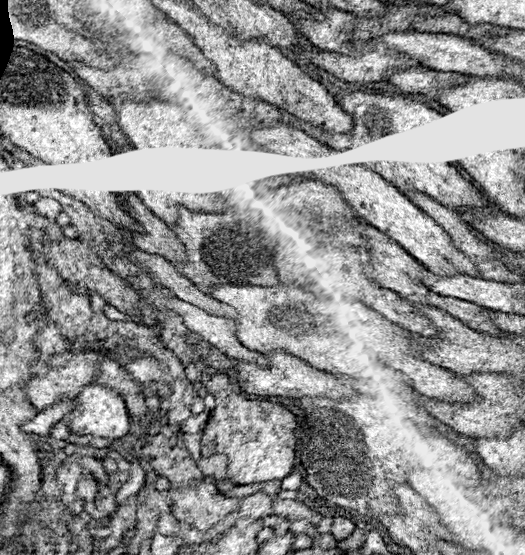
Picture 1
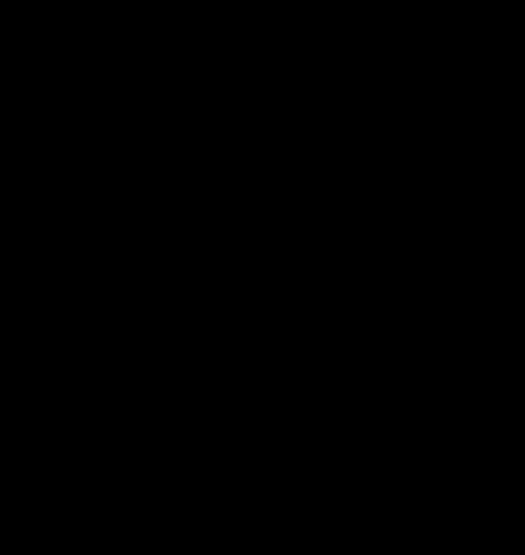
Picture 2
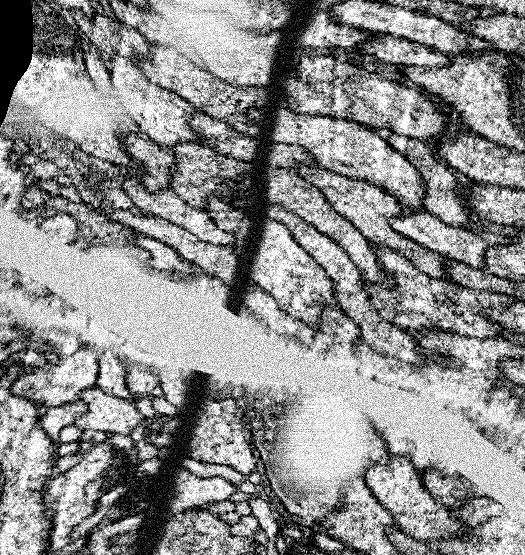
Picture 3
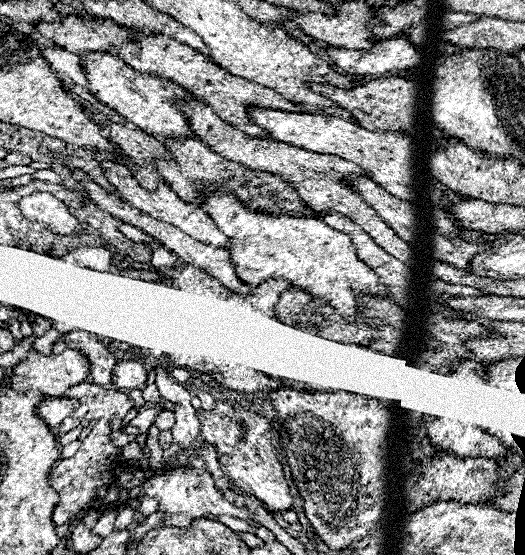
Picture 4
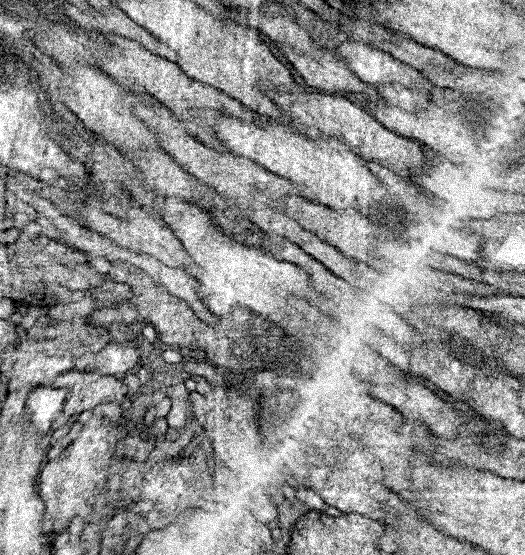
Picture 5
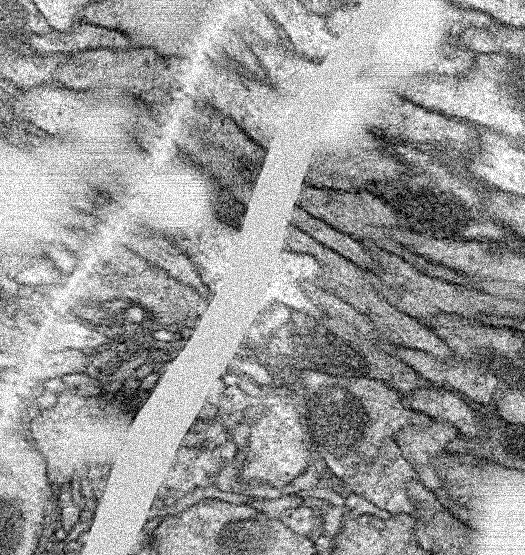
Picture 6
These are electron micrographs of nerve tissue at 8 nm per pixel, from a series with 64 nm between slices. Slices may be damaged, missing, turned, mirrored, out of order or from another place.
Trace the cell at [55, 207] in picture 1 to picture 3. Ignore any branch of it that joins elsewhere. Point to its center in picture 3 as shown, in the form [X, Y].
[39, 170]

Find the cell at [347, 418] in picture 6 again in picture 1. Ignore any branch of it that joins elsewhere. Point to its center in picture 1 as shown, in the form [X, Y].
[354, 447]

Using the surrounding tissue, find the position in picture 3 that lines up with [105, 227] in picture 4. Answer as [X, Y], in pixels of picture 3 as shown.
[109, 238]

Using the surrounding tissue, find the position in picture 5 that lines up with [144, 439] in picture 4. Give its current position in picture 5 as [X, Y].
[138, 432]

